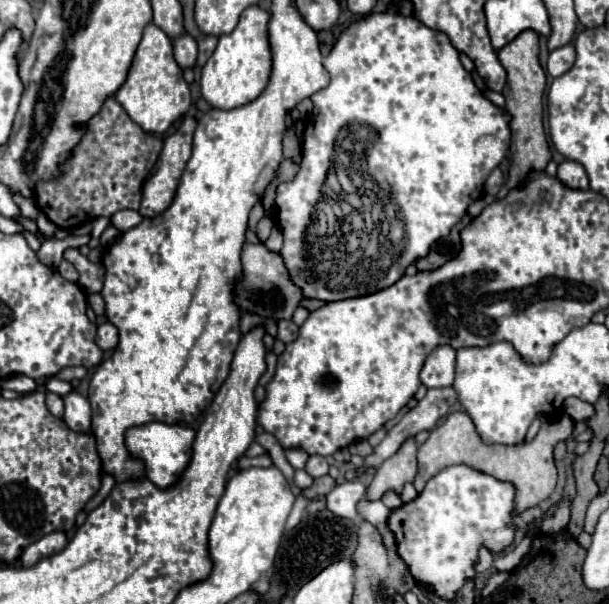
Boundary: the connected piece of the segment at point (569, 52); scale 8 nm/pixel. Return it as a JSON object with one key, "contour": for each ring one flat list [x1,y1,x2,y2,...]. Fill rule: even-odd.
{"contour":[[571,43,563,45,563,47,549,53,547,73,551,77,559,77,559,75,563,75,565,71,569,71,573,67,573,61,575,61,575,47]]}

